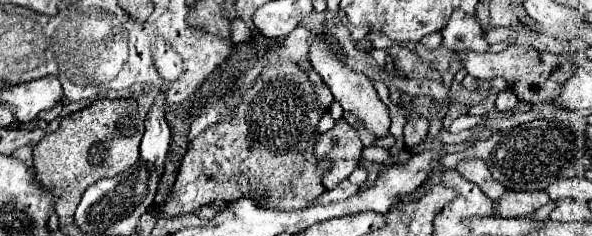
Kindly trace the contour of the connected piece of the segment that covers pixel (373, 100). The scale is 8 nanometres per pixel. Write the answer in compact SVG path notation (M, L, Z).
M309 29L311 39L309 39L309 61L313 65L313 69L321 75L321 79L325 81L325 85L331 89L335 101L341 103L343 111L353 115L369 133L375 135L375 139L381 139L385 135L389 135L389 125L391 125L391 117L389 117L389 109L387 105L379 99L373 83L359 71L347 67L337 55L335 51L327 45L327 41L321 39L321 31L313 31Z

